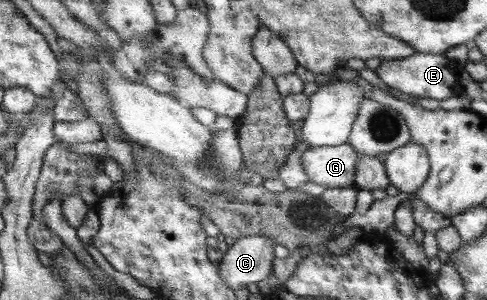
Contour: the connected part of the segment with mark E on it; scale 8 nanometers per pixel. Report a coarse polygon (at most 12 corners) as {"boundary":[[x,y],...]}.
{"boundary":[[445,53],[386,60],[375,70],[414,97],[465,94],[460,66]]}

